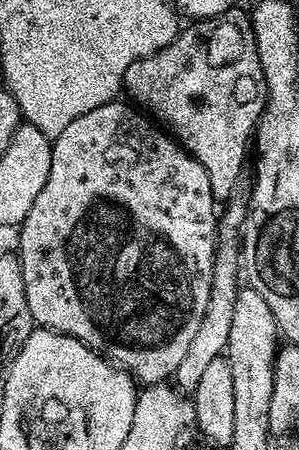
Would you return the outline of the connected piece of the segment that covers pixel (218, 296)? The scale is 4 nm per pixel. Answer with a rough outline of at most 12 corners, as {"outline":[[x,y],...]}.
{"outline":[[247,213],[220,215],[204,321],[172,376],[194,392],[225,352],[240,290],[240,239]]}

